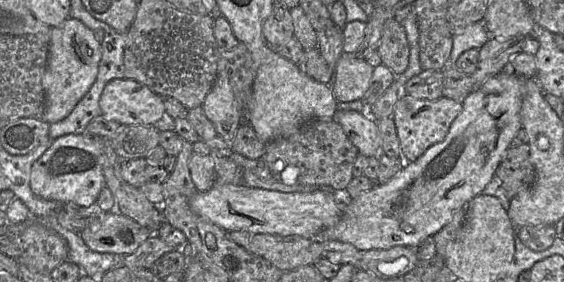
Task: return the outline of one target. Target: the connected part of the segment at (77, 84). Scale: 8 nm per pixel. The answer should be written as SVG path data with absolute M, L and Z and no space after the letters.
M68 18L60 26L51 28L48 59L42 78L45 94L42 120L53 124L70 115L95 82L101 56L101 44L95 39L94 32L81 21Z

